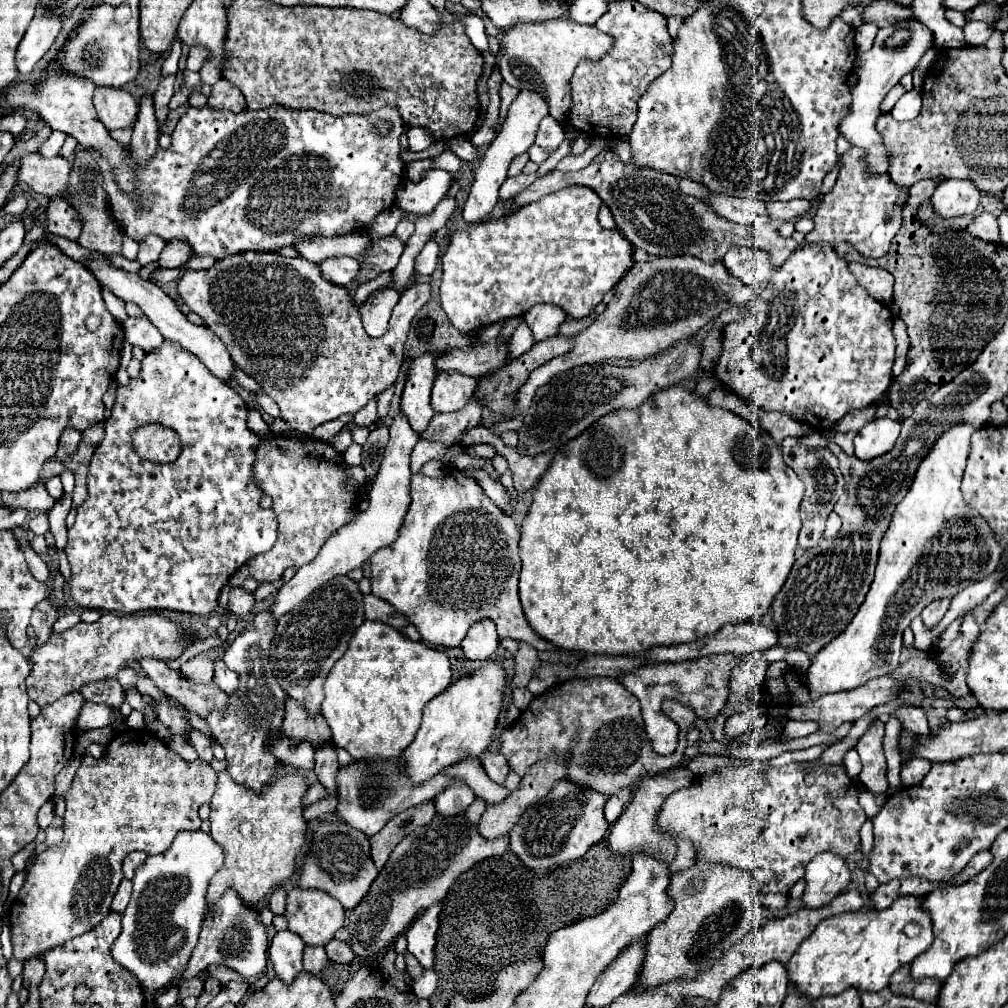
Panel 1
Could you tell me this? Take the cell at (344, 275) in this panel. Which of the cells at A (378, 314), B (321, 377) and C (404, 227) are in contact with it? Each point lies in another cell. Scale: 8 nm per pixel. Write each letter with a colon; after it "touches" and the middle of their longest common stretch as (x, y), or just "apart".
A: apart
B: touches (326, 279)
C: apart

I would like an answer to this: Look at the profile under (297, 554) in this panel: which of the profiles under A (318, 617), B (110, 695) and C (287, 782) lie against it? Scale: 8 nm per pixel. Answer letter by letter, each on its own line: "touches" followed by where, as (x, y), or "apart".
A: apart
B: apart
C: apart

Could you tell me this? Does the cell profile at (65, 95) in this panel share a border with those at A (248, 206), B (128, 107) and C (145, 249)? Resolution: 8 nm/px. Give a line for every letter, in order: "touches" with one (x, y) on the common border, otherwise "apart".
A: touches (115, 178)
B: touches (96, 111)
C: apart

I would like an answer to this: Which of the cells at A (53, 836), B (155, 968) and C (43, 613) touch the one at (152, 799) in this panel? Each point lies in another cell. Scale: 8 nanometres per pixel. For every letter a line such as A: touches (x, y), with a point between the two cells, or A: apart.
A: touches (61, 838)
B: touches (173, 840)
C: apart

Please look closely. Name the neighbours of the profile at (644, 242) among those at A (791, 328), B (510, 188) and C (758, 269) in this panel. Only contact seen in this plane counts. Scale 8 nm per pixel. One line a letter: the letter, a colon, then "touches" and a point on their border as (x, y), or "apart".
A: touches (789, 256)
B: touches (525, 188)
C: touches (753, 249)

